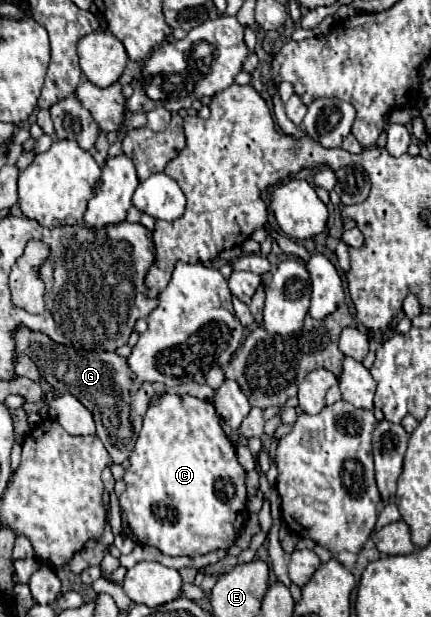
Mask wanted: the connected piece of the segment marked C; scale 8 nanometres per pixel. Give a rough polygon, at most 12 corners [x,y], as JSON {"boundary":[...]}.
{"boundary":[[161,393],[119,503],[139,543],[235,543],[245,469],[211,401]]}

